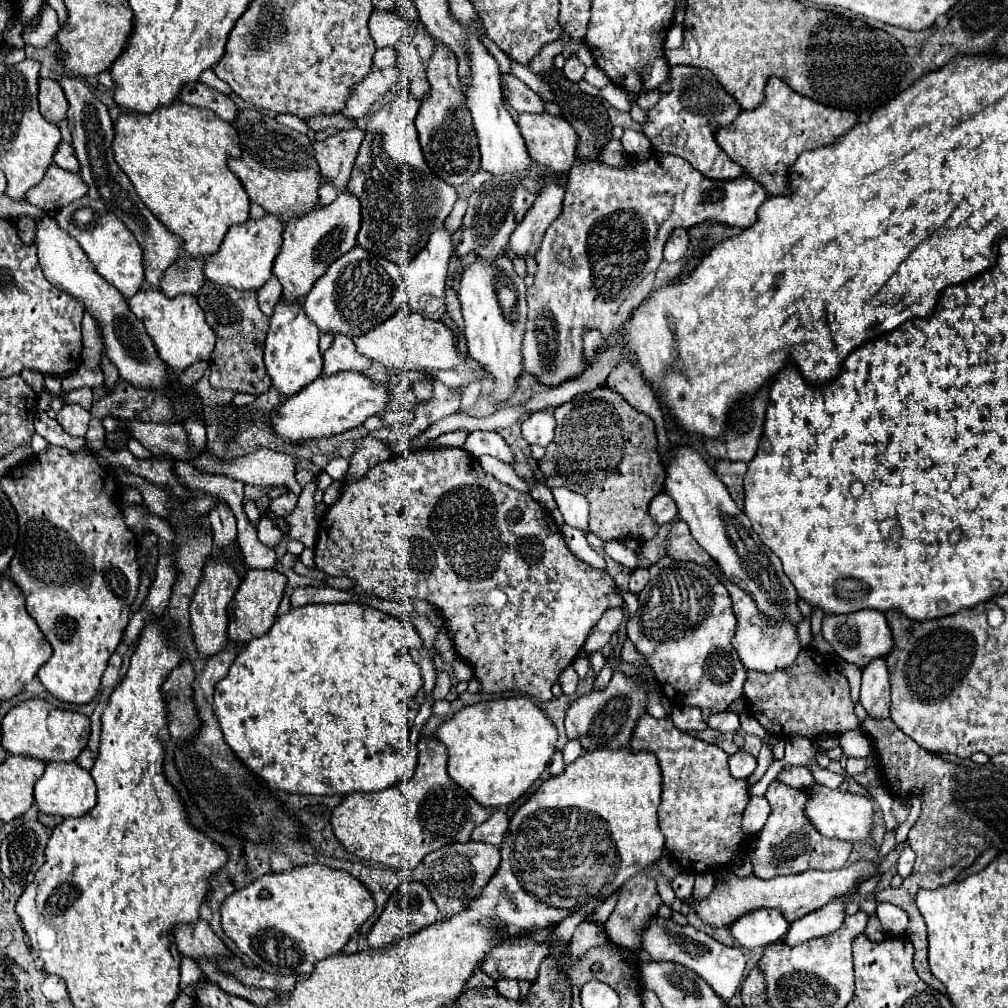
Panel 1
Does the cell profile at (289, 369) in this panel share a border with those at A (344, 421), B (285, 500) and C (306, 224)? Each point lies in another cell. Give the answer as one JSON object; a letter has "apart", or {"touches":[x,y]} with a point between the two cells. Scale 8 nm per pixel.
{"A":{"touches":[302,388]},"B":"apart","C":{"touches":[290,301]}}

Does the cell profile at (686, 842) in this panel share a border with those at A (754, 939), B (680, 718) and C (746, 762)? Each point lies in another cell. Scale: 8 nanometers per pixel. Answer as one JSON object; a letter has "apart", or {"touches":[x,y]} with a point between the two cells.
{"A":"apart","B":{"touches":[676,726]},"C":{"touches":[730,771]}}

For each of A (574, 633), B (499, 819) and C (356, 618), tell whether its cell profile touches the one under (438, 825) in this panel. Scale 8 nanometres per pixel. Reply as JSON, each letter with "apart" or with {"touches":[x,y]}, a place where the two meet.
{"A":"apart","B":{"touches":[479,824]},"C":{"touches":[399,782]}}

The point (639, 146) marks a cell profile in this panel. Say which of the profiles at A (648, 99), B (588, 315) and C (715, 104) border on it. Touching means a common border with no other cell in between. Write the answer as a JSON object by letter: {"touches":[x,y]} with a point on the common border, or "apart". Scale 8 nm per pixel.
{"A":"apart","B":{"touches":[644,159]},"C":{"touches":[649,140]}}

